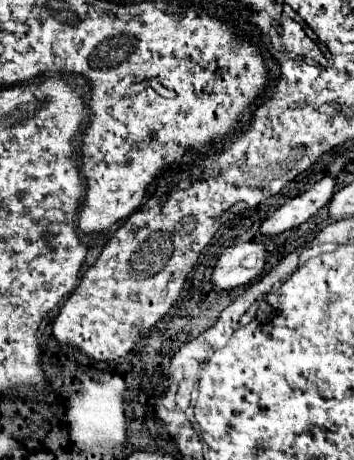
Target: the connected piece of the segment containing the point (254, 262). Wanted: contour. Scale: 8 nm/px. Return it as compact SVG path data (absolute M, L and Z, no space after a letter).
M259 241L227 247L211 275L215 289L235 289L253 283L265 267L267 247Z

